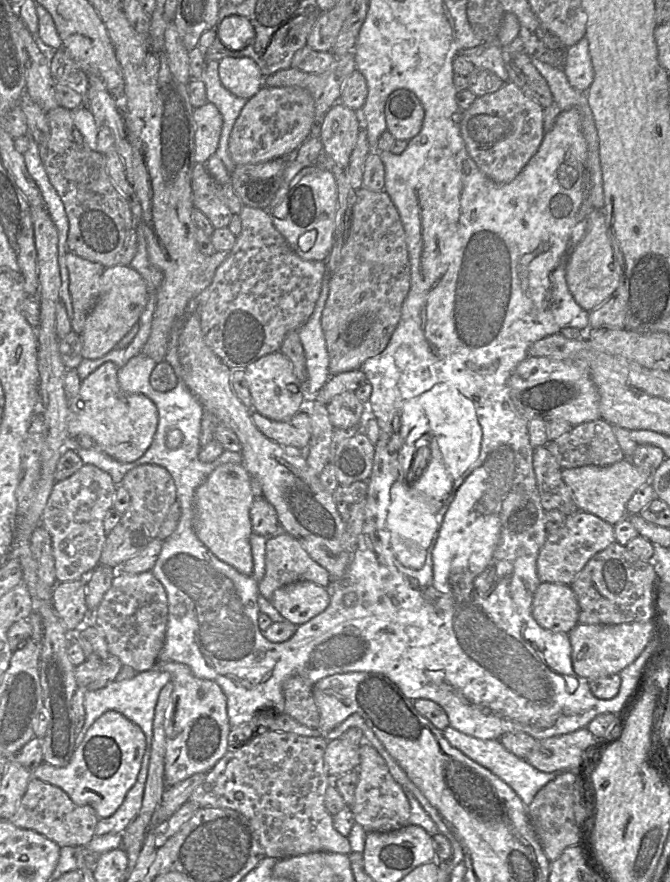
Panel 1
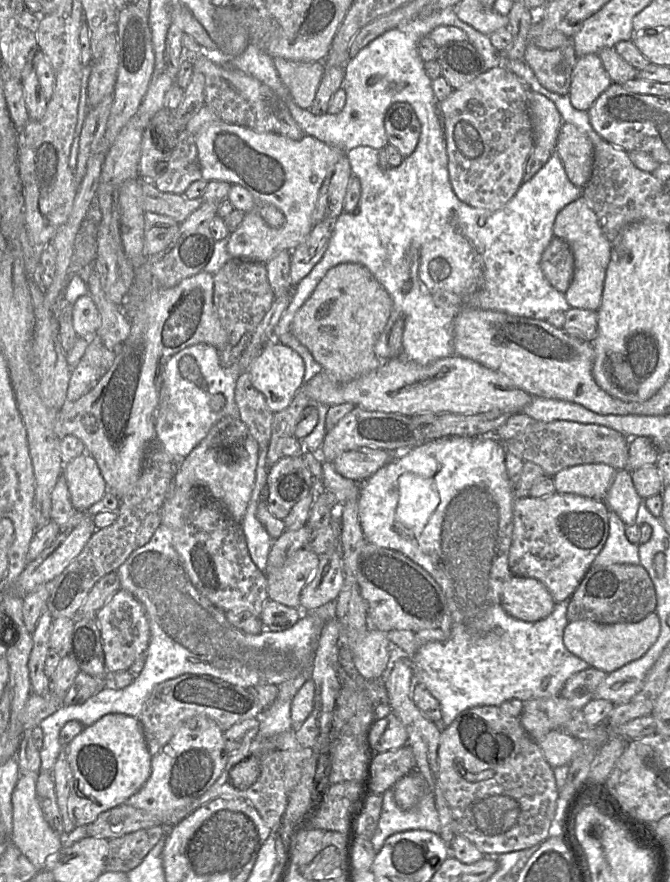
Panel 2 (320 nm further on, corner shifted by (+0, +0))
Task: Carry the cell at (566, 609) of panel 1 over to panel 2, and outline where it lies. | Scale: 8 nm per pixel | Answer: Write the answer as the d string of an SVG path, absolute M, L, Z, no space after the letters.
M513 575L503 586L501 605L515 619L537 622L548 617L556 603L539 580Z

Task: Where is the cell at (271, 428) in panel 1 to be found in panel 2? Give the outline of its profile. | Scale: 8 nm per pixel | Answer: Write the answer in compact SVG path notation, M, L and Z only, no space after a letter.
M361 447L342 453L332 465L343 477L362 483L385 466L393 456L387 450Z

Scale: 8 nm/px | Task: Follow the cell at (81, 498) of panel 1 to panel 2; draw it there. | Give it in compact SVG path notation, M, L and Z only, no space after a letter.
M61 475L51 493L51 521L59 526L60 531L71 530L93 512L78 511L73 507L66 480Z

